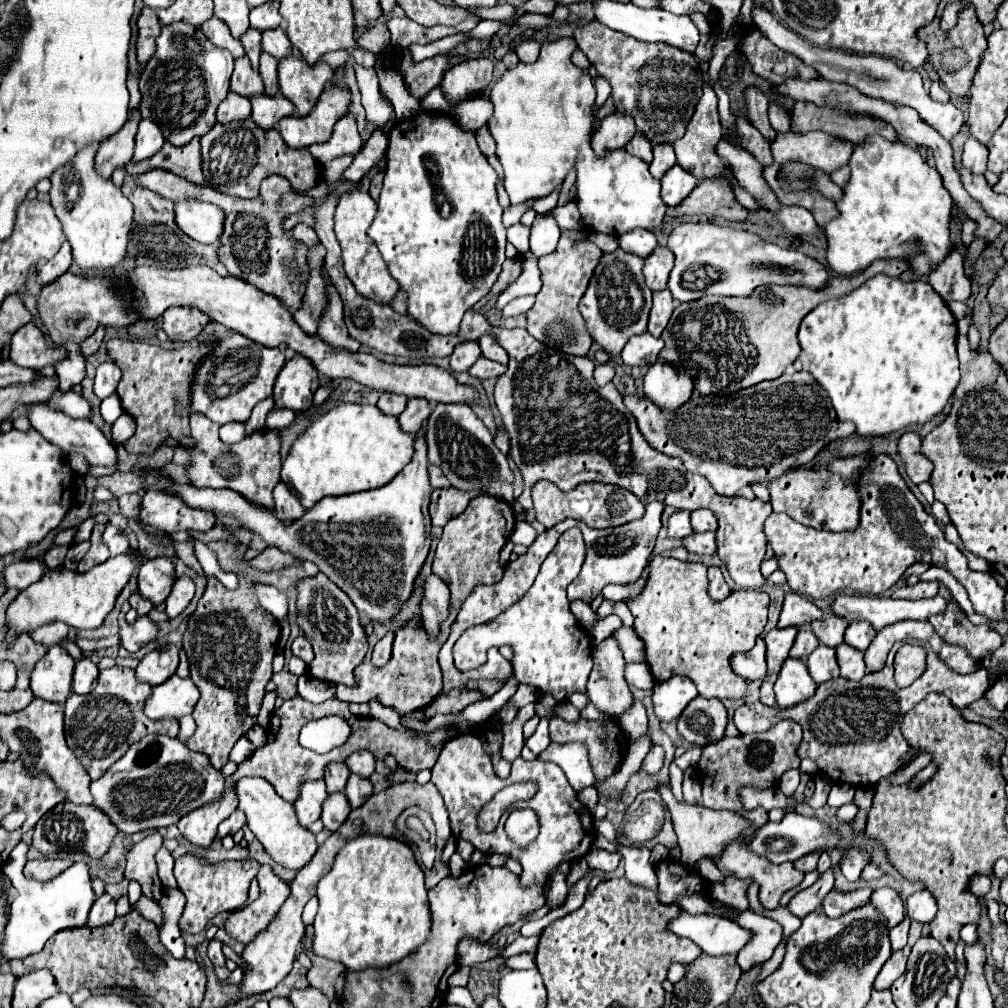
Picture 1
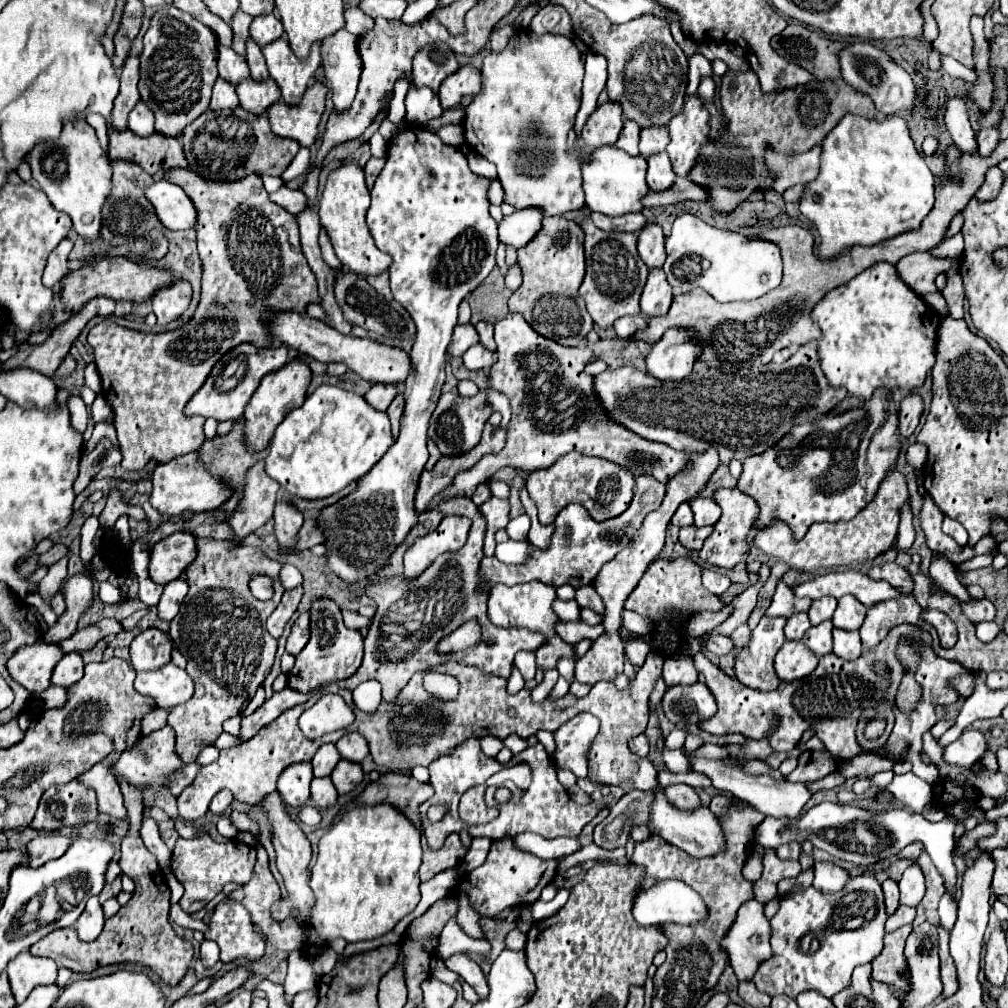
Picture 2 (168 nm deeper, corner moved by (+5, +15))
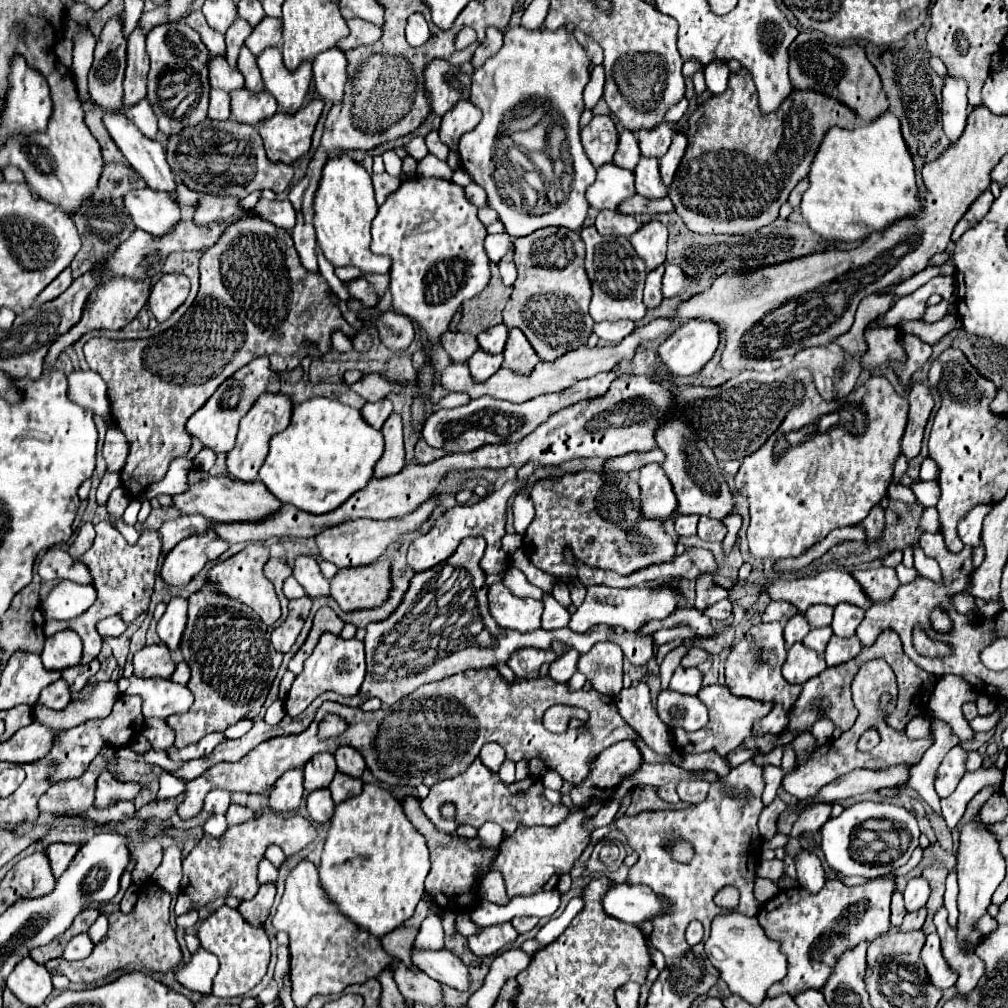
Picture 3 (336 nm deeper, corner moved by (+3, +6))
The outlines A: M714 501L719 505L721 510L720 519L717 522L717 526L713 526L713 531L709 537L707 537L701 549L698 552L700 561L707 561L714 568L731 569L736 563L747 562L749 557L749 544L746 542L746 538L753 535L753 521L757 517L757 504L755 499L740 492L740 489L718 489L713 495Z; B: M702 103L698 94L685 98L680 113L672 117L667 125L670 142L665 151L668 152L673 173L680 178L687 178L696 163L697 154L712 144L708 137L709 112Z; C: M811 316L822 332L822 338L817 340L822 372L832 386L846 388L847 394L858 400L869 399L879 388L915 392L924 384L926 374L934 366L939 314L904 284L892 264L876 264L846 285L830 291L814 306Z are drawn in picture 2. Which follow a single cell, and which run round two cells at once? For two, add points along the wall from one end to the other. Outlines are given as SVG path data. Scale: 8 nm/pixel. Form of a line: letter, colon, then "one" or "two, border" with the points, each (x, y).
A: one
B: one
C: one

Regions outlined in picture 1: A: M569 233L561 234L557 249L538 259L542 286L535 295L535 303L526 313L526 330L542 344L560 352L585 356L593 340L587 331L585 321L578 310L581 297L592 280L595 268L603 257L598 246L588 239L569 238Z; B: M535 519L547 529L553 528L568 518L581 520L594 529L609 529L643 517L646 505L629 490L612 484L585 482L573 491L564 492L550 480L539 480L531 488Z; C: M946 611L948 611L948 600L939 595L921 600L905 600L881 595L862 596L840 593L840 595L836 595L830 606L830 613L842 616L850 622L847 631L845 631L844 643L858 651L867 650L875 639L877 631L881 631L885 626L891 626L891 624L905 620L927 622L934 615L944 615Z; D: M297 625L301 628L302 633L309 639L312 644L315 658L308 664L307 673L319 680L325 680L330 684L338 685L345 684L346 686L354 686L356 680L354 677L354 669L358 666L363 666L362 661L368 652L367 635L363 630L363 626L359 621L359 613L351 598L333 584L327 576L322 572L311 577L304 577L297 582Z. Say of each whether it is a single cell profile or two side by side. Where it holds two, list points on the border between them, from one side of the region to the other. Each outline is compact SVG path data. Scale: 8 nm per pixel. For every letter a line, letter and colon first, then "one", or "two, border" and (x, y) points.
A: one
B: one
C: two, border (850, 623), (853, 620), (864, 620), (876, 631)
D: one

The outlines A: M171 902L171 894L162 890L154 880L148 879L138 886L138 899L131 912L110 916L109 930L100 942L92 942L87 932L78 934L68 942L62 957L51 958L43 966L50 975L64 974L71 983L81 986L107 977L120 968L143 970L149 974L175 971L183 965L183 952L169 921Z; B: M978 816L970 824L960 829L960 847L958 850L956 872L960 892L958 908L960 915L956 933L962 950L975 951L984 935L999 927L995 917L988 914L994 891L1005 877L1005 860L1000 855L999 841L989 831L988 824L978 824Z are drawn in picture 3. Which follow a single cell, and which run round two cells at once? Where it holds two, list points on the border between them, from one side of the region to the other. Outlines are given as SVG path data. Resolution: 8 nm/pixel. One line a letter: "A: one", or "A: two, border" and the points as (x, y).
A: two, border (95, 943), (92, 951), (83, 959), (69, 960), (61, 957)
B: two, border (987, 914), (975, 924), (983, 935)

